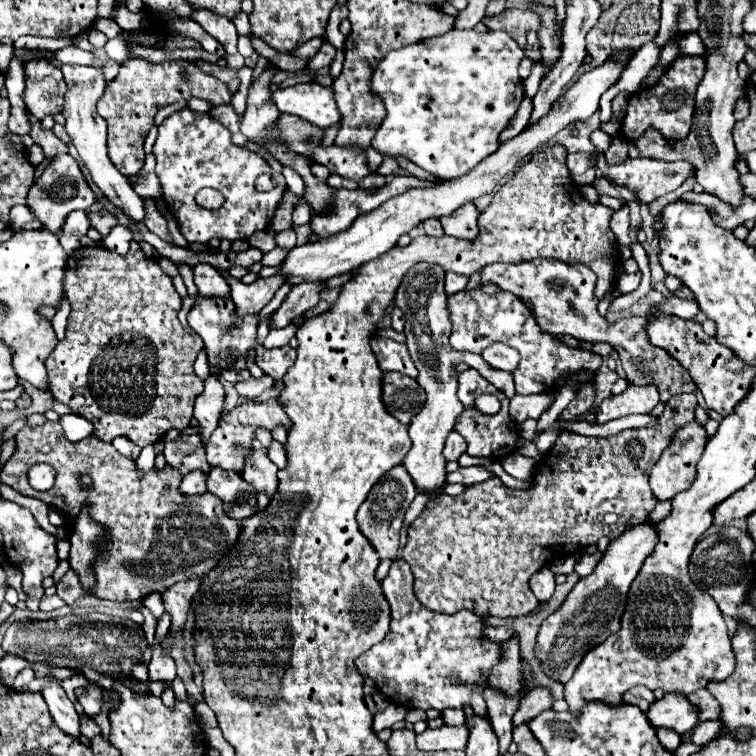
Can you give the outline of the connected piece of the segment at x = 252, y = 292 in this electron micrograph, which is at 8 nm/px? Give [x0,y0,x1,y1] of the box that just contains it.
[217,269,284,316]

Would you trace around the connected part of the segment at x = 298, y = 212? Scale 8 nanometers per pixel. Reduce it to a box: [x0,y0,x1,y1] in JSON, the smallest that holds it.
[292,200,312,226]

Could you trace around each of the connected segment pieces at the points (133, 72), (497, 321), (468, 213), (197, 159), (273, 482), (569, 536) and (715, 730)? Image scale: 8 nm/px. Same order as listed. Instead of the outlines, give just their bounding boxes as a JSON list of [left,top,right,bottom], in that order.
[[98,58,232,176],[448,284,602,394],[442,202,478,240],[154,108,288,244],[242,450,278,498],[402,394,696,618],[690,720,722,746]]

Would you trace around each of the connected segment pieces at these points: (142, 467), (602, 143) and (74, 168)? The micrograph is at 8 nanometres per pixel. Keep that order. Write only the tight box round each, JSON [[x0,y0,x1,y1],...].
[[136,446,156,476],[590,130,612,152],[26,154,96,234]]

